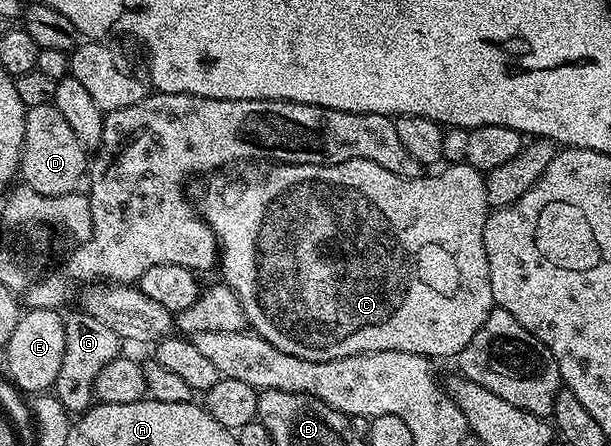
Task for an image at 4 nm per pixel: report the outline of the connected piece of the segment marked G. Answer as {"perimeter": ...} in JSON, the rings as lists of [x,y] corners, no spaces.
{"perimeter":[[[75,309],[71,315],[65,316],[64,329],[64,362],[60,364],[60,373],[56,377],[52,388],[53,394],[58,396],[64,409],[71,413],[87,411],[95,402],[94,386],[96,377],[100,377],[100,369],[108,365],[108,361],[119,358],[123,340],[118,338],[104,321],[96,321],[87,311]]]}

